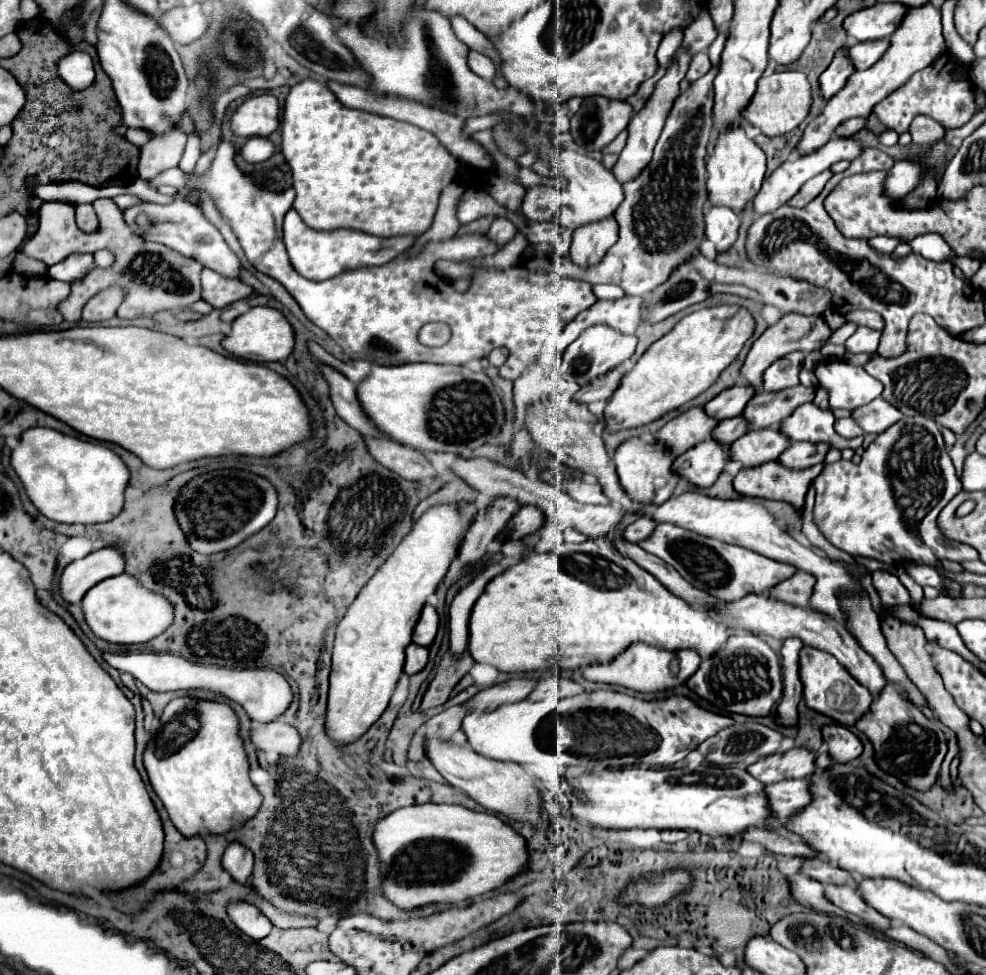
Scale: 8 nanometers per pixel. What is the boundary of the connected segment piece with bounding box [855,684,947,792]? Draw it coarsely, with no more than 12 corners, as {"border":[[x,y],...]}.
{"border":[[893,684],[855,728],[911,790],[937,782],[945,732]]}

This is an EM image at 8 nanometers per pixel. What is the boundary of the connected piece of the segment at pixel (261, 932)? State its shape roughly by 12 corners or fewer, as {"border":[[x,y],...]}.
{"border":[[243,900],[229,902],[233,924],[253,940],[273,928],[259,908]]}

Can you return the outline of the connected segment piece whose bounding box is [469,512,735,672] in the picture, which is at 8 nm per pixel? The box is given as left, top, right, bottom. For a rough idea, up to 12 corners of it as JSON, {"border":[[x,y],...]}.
{"border":[[615,544],[529,554],[473,606],[501,672],[705,660],[735,636]]}

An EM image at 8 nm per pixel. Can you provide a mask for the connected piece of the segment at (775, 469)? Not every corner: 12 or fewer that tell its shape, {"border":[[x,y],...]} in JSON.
{"border":[[821,463],[743,468],[733,488],[745,498],[785,500],[803,516],[807,486]]}

